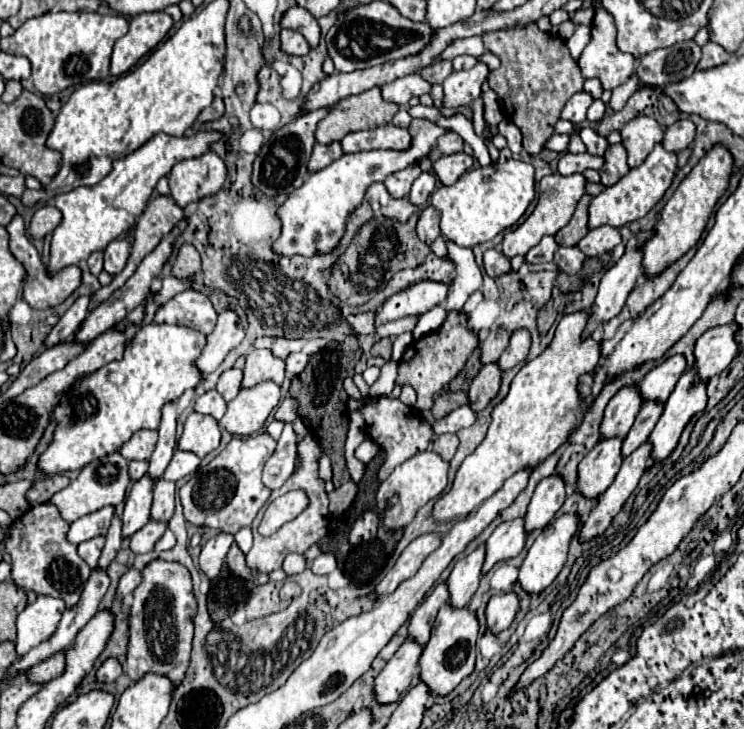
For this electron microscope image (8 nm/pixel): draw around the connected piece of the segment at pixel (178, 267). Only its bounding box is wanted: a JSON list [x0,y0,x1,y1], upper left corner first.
[172,243,200,277]

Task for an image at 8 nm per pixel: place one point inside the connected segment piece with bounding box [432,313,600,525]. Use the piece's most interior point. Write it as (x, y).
(536, 417)

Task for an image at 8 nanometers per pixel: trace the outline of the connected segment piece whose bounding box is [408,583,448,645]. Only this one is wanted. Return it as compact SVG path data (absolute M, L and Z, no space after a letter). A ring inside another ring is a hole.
M446 583L436 585L436 589L418 605L418 609L412 613L408 623L408 639L416 641L418 645L426 645L432 629L432 621L436 619L438 609L448 601L448 589Z

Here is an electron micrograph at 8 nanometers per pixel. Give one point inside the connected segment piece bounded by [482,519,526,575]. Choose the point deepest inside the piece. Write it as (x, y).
(507, 541)

